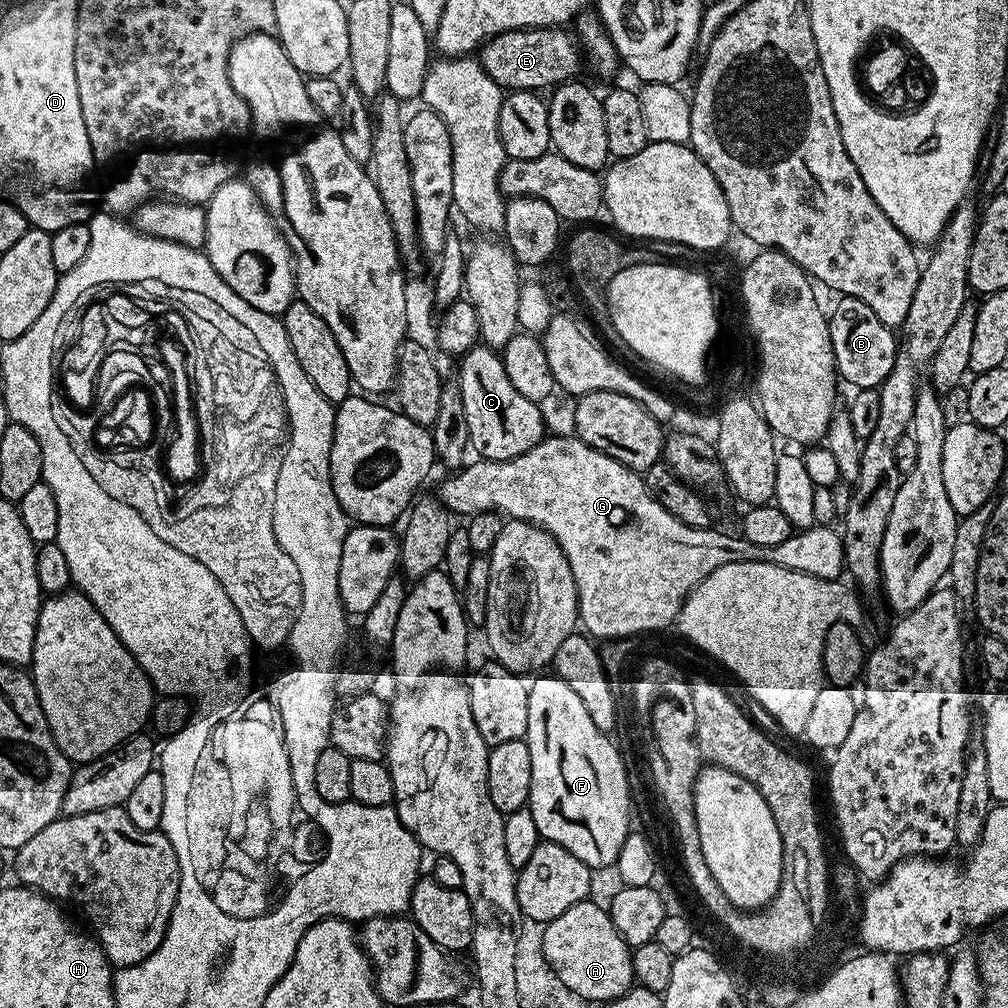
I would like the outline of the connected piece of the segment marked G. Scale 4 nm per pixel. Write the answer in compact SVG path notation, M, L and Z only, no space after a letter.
M568 434L568 436L545 435L544 439L538 442L538 446L526 450L526 454L518 454L509 460L476 458L473 461L473 464L471 461L471 463L459 469L455 474L449 475L452 476L449 480L441 482L440 493L438 493L440 503L457 517L464 516L463 518L468 518L477 512L498 512L508 520L525 520L526 523L534 524L537 528L544 528L550 533L558 542L558 546L562 546L562 554L566 554L566 562L570 562L570 570L574 574L579 623L589 637L597 638L596 636L600 636L599 639L601 641L615 640L617 638L636 638L639 632L656 632L659 628L670 627L671 624L673 627L677 623L680 608L684 604L684 599L688 593L701 584L714 570L720 566L728 565L730 562L770 562L774 566L782 566L786 570L810 574L814 578L822 578L823 580L840 580L846 568L844 562L844 542L841 533L837 529L835 532L835 527L832 526L813 526L793 531L792 536L786 538L786 542L782 542L778 546L770 546L769 548L766 546L754 546L754 542L750 542L739 534L733 534L732 536L718 531L718 528L715 527L686 526L685 523L678 522L678 518L674 518L674 514L670 514L670 510L666 510L666 506L662 506L658 502L658 498L654 498L650 494L650 490L644 485L644 478L641 473L622 466L622 462L614 462L614 458L602 454L602 450L594 450L590 446L586 446L586 442L579 440L575 434Z

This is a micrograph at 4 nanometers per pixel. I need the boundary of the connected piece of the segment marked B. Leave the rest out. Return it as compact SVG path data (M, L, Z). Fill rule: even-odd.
M840 296L837 304L833 306L828 316L828 329L830 342L836 359L836 370L841 381L853 384L853 389L861 388L879 389L885 378L894 370L898 336L893 329L887 328L856 296Z

